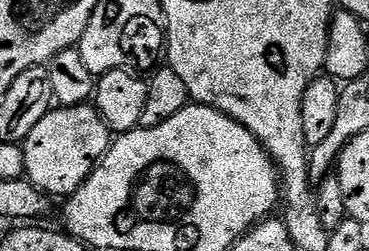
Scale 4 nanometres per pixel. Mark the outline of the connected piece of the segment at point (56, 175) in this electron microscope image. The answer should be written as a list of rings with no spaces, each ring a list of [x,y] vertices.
[[[54,106],[45,114],[43,121],[27,133],[23,144],[25,178],[50,197],[74,195],[109,151],[110,142],[111,132],[96,106]]]

